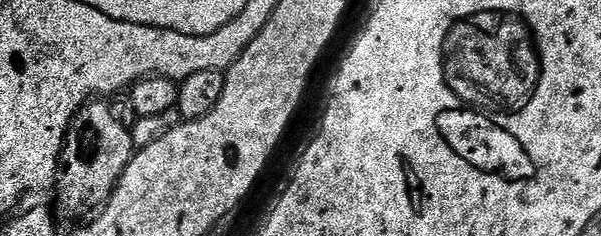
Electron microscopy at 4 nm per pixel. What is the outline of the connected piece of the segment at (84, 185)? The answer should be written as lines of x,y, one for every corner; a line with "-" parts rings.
108,102
86,103
73,118
69,132
65,134
61,158
57,161
56,210
61,210
69,219
77,219
80,215
92,216
104,207
135,154
132,133
125,128
124,121
105,103

